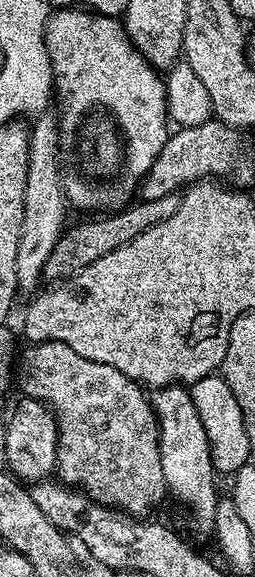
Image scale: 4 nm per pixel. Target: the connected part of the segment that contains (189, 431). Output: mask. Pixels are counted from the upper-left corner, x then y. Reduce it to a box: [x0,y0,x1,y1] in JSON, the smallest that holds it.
[152,385,220,532]

